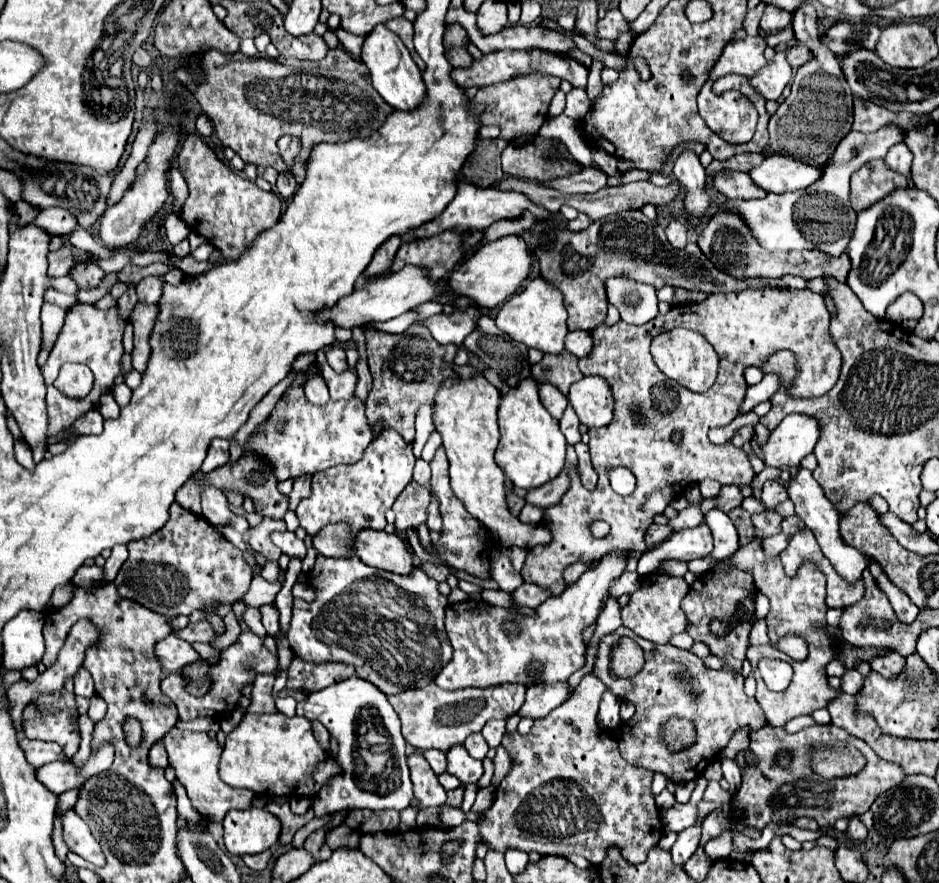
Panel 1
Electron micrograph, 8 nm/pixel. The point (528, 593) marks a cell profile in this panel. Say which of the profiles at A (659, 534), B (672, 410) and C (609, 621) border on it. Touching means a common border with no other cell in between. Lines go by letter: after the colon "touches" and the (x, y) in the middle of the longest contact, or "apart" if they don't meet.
A: apart
B: touches (540, 586)
C: apart

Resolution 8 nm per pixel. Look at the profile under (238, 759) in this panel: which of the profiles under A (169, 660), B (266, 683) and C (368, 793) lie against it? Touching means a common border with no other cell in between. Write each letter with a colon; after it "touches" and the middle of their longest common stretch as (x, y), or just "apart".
A: apart
B: touches (262, 713)
C: touches (331, 777)

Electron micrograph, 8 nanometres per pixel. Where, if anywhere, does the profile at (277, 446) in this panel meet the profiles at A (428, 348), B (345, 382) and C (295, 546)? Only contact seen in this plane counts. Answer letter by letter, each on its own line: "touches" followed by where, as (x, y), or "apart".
A: touches (366, 414)
B: touches (341, 399)
C: apart

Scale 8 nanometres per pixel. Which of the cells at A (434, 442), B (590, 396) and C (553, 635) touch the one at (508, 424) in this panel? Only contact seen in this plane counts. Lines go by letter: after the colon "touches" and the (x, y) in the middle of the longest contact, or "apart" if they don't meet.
A: apart
B: apart
C: apart

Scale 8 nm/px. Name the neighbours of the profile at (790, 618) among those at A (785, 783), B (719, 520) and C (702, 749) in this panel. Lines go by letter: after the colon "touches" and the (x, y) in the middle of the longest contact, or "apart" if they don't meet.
A: touches (775, 725)
B: touches (730, 556)
C: touches (761, 708)

